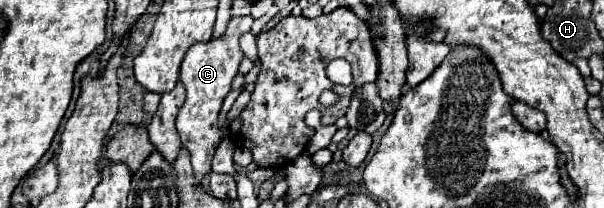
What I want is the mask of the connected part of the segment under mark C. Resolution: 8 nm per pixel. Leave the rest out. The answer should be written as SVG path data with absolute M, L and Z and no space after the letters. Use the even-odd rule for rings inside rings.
M253 16L231 18L223 38L205 44L193 44L181 64L181 82L187 90L187 98L177 116L177 132L181 136L183 146L189 150L195 184L201 184L203 176L211 172L213 154L221 144L221 140L227 136L227 132L221 130L219 126L219 112L225 96L231 90L231 82L235 74L239 72L239 64L243 60L243 52L239 48L239 36L249 32L251 24L253 24Z

